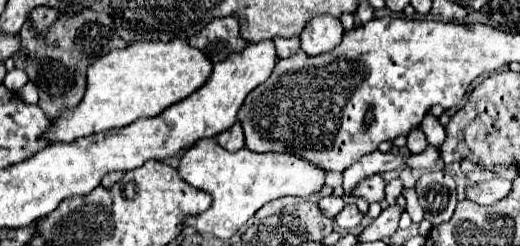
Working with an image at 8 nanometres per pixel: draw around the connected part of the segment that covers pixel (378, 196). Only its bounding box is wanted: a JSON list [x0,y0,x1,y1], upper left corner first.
[356,175,386,203]

